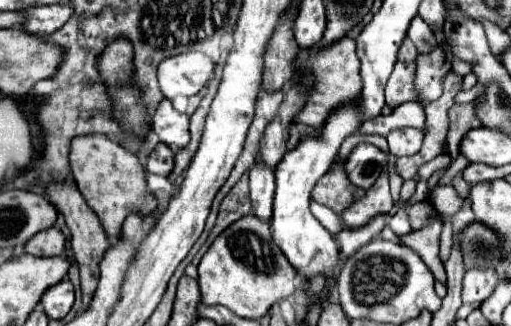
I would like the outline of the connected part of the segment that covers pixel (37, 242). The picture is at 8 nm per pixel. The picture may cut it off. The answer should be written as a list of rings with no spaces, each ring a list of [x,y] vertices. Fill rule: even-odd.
[[[47,228],[39,234],[35,234],[27,244],[25,244],[25,252],[33,254],[33,256],[63,256],[65,254],[65,236],[61,234],[61,230]]]

